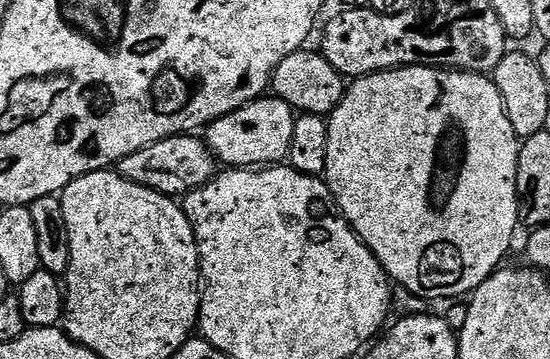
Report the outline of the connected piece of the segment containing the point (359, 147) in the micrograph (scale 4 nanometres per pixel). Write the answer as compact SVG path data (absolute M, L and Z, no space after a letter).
M420 64L407 68L389 68L387 72L375 72L353 79L347 85L342 102L327 117L327 121L328 145L322 179L348 224L356 231L360 241L372 251L374 258L378 258L389 280L399 287L401 284L412 296L452 302L475 292L478 286L482 286L482 282L486 282L486 278L494 275L497 268L505 263L504 255L512 248L516 227L522 224L518 194L518 158L522 141L514 134L514 126L510 126L502 94L498 94L498 86L491 75L458 72L450 68L423 68Z

